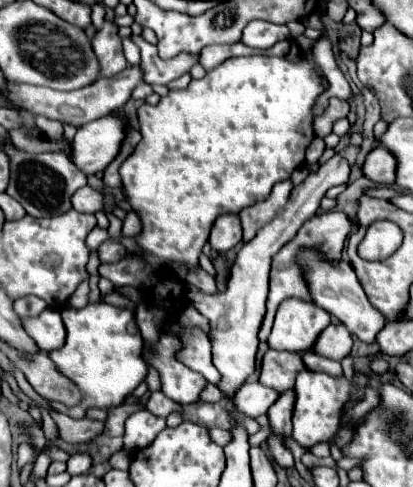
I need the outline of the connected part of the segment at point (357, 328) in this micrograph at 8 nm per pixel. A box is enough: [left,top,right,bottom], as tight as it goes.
[297,249,385,343]

